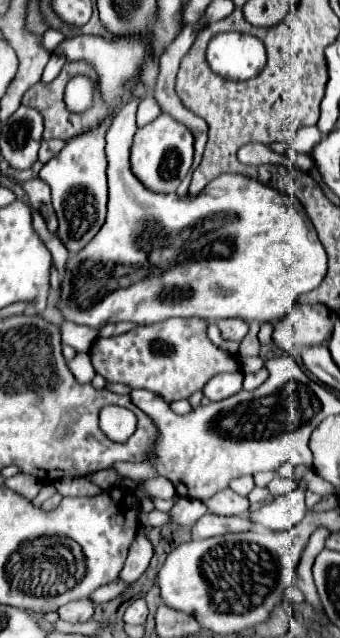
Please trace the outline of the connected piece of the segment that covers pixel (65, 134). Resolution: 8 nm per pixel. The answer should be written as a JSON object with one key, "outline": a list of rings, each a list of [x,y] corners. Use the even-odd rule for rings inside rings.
{"outline":[[[65,63],[61,73],[51,81],[51,83],[35,83],[29,91],[25,91],[21,103],[23,105],[29,105],[29,107],[35,107],[41,111],[43,119],[45,119],[45,131],[43,131],[43,139],[71,139],[87,129],[91,129],[95,123],[99,123],[99,119],[103,119],[103,115],[107,115],[107,106],[103,103],[98,90],[95,91],[93,97],[93,105],[83,111],[83,113],[73,113],[73,111],[67,111],[65,107],[65,101],[63,101],[63,93],[65,93],[65,85],[71,81],[71,77],[75,75],[85,75],[94,80],[95,71],[91,71],[91,67],[87,67],[87,63]]]}

